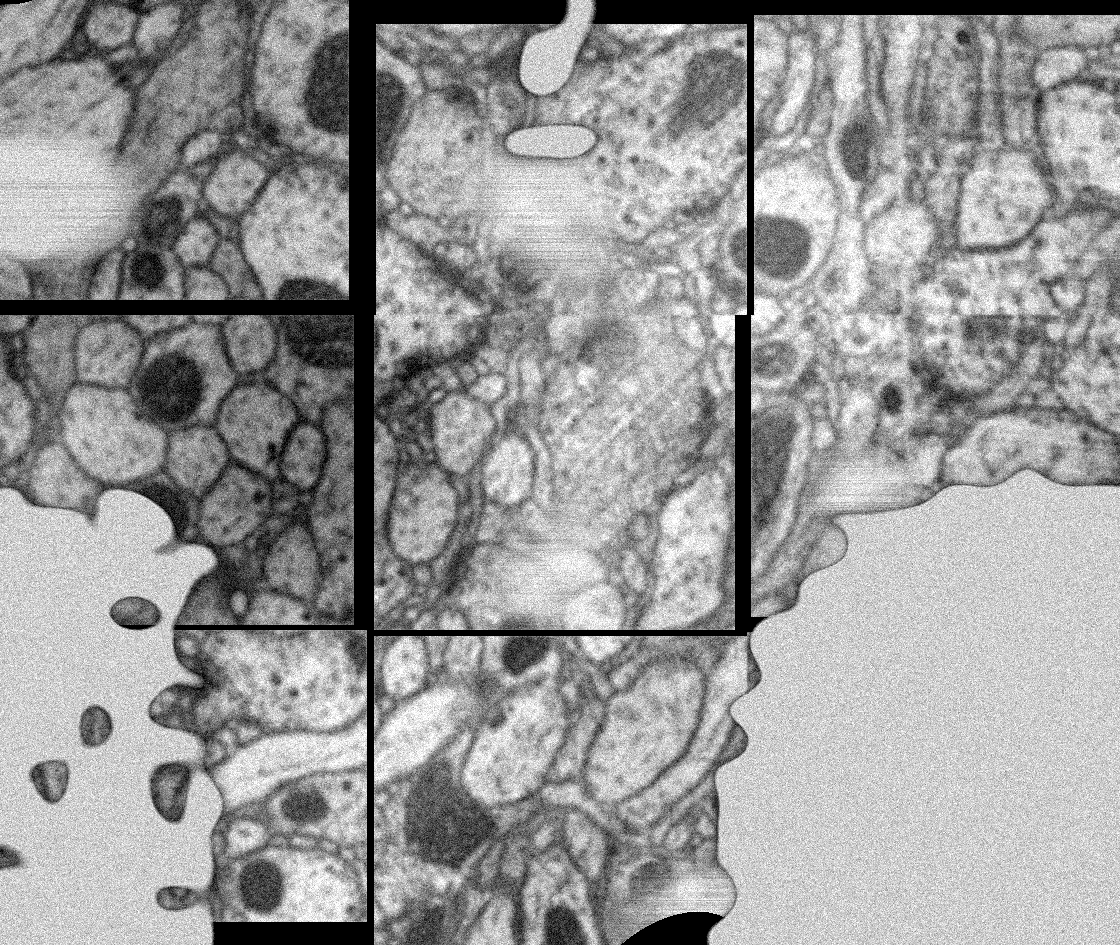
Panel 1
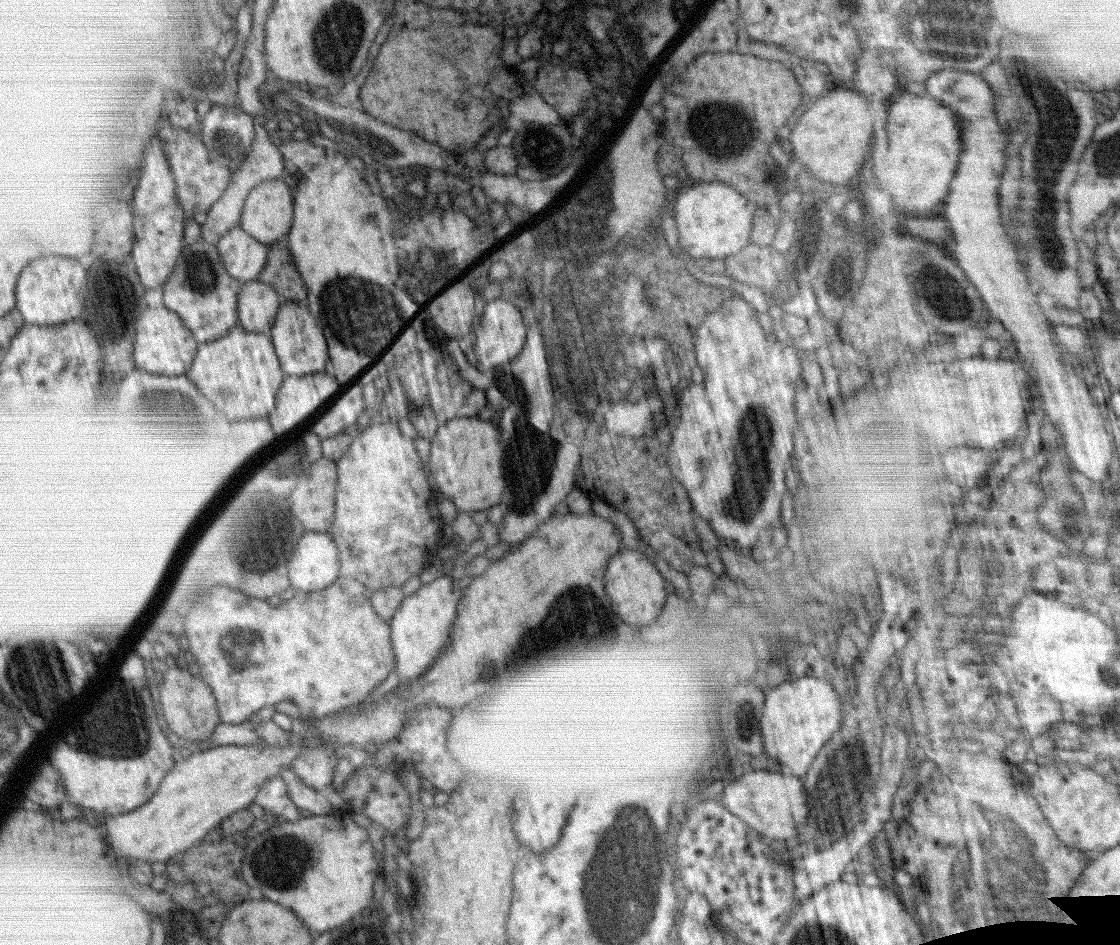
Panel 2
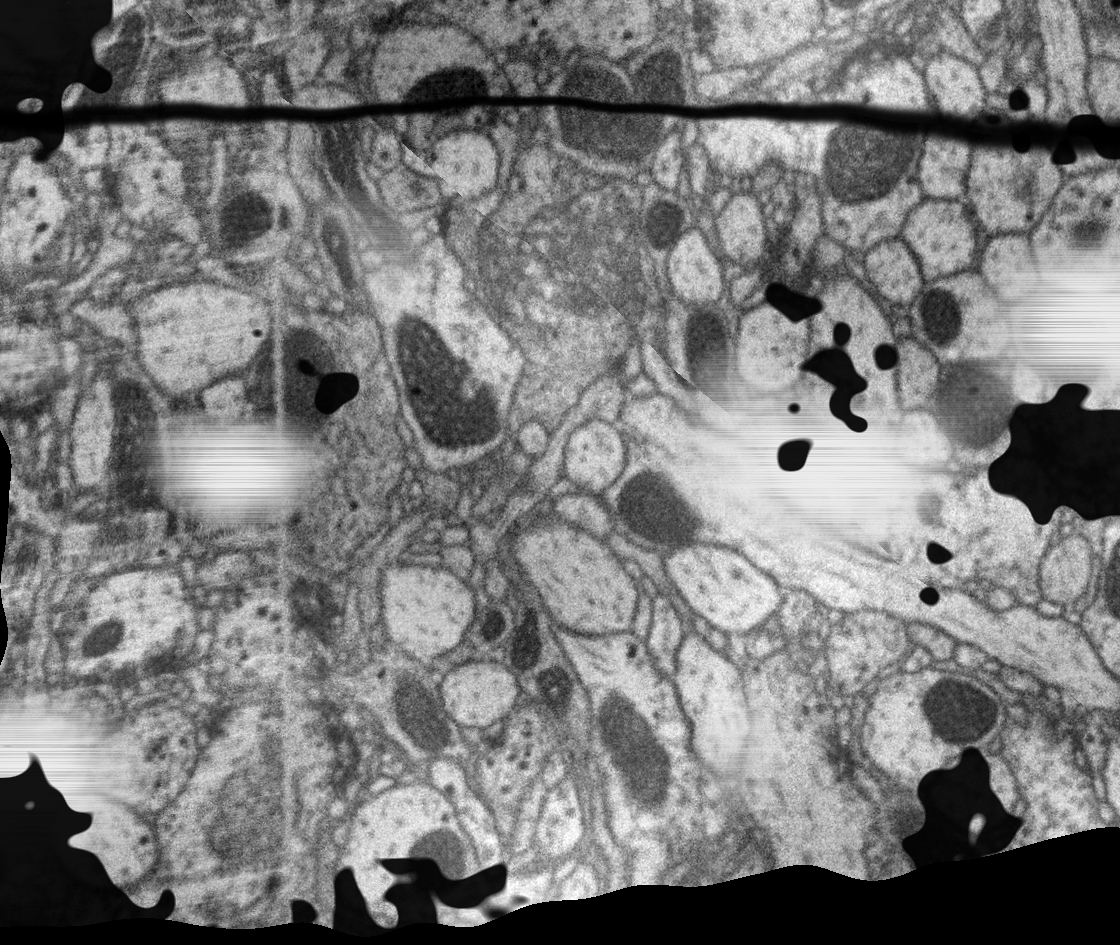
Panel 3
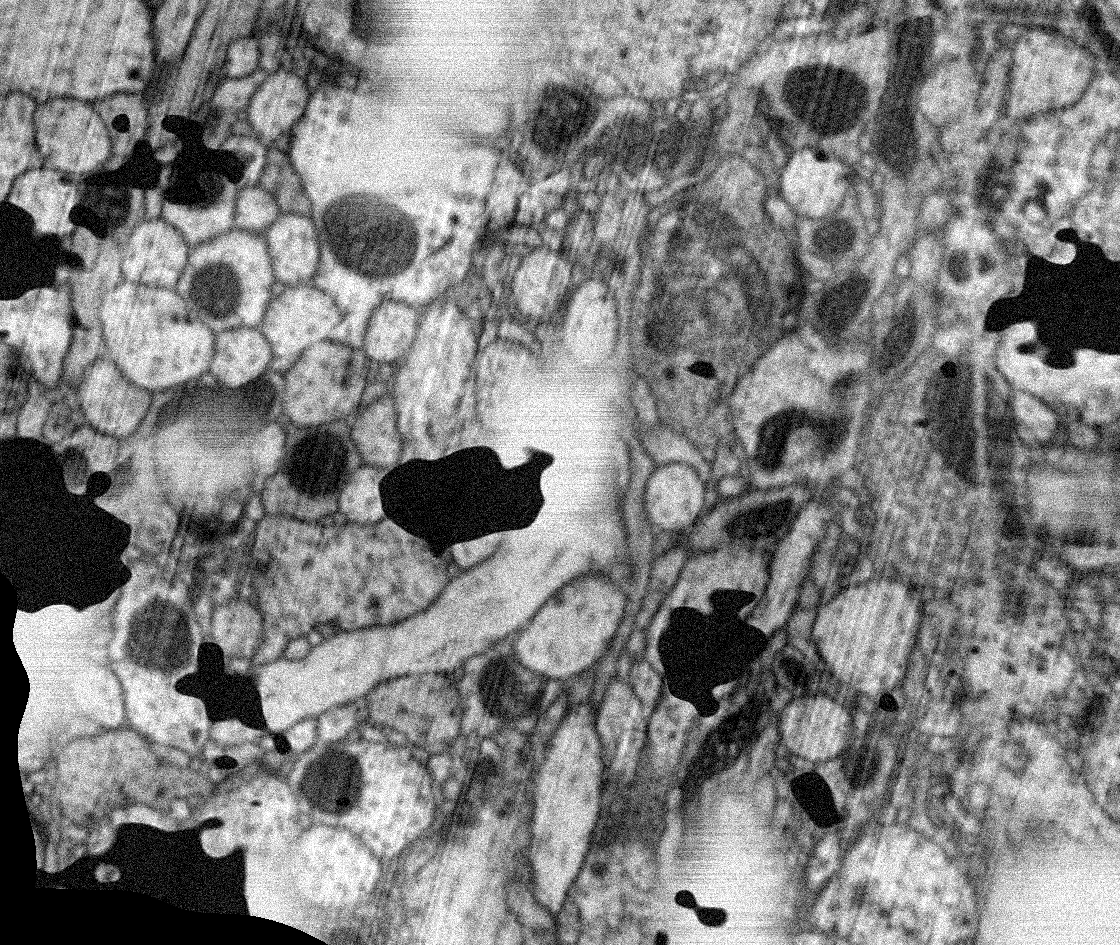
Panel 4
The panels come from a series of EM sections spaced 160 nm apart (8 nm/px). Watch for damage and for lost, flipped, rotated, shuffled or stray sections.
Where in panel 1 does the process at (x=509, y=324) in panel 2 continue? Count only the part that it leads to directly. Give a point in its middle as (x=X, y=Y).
(x=507, y=478)

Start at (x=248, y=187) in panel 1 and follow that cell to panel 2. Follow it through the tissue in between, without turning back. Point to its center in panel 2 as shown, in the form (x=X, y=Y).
(x=268, y=215)

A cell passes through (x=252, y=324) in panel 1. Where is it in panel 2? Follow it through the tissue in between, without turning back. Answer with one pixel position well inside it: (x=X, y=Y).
(x=300, y=346)

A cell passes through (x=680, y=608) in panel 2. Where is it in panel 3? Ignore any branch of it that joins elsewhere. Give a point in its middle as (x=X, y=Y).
(x=585, y=512)

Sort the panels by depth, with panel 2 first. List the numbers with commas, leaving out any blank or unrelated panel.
2, 3, 4, 1

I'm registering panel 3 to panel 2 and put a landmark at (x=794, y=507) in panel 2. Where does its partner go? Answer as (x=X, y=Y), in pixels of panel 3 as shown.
(x=401, y=433)

